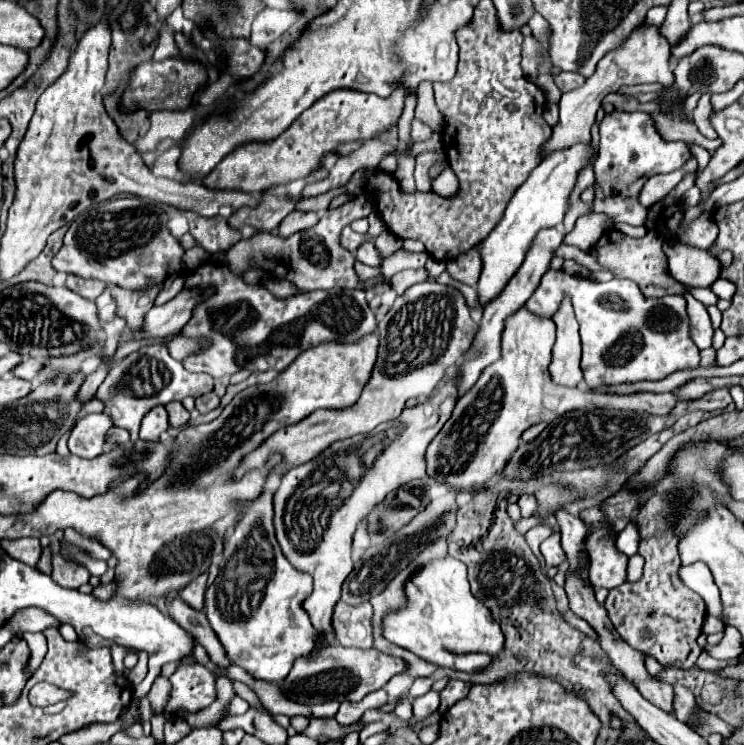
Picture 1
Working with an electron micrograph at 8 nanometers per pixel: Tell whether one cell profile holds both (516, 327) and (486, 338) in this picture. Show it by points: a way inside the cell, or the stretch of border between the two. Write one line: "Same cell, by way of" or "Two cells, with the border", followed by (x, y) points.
Two cells, with the border (487, 366), (500, 360), (500, 341), (504, 332), (504, 323), (508, 320), (508, 317), (512, 316), (512, 313), (518, 312), (524, 307)

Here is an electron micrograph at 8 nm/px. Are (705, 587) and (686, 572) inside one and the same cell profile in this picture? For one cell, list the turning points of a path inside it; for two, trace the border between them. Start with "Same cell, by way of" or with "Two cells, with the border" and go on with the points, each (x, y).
Same cell, by way of (696, 580)

